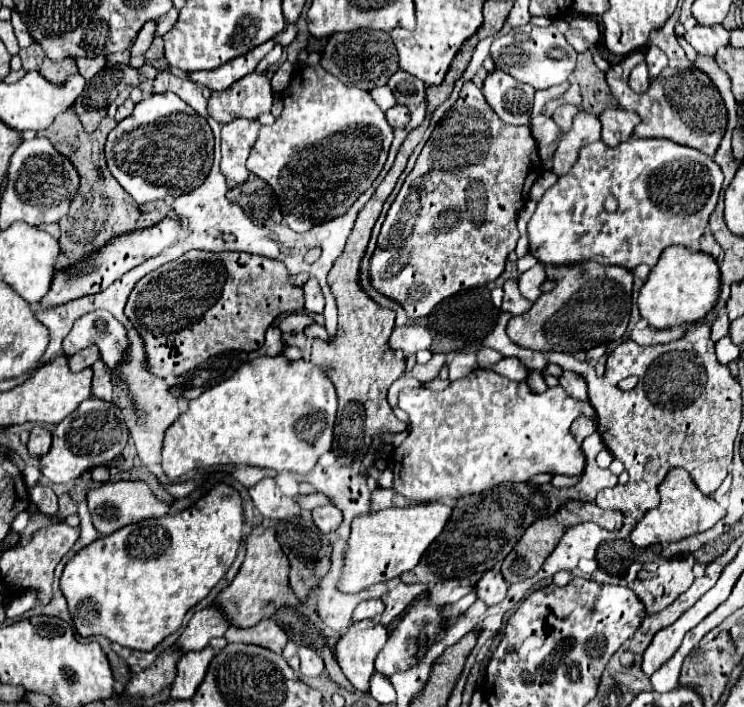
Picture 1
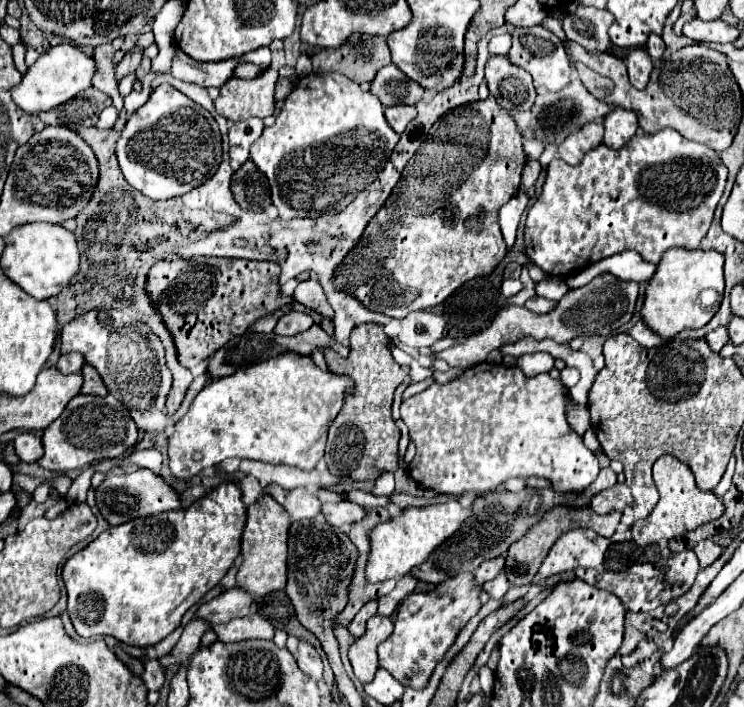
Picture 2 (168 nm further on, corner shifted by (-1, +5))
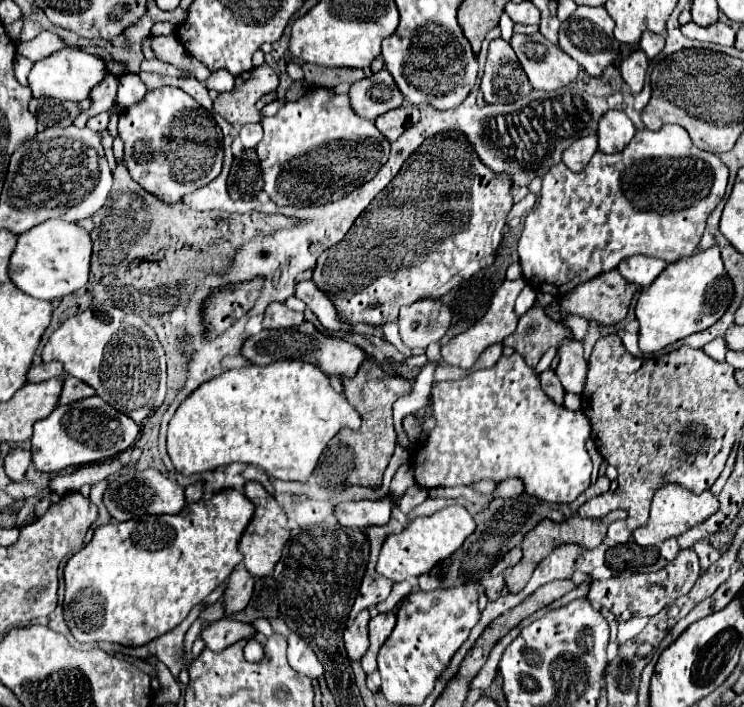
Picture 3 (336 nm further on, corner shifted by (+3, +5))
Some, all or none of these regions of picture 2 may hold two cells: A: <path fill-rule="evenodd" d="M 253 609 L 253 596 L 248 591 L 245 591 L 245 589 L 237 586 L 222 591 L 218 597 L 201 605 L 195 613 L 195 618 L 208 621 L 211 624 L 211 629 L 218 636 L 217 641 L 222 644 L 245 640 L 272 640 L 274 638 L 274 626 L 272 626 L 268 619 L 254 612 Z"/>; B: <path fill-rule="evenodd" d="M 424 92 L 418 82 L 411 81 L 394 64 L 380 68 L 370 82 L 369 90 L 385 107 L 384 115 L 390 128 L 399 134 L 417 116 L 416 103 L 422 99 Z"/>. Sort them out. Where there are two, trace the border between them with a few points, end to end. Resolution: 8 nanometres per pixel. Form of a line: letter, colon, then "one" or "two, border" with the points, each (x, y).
A: two, border (252, 610), (244, 616), (211, 625)
B: two, border (415, 106), (396, 104), (385, 108)

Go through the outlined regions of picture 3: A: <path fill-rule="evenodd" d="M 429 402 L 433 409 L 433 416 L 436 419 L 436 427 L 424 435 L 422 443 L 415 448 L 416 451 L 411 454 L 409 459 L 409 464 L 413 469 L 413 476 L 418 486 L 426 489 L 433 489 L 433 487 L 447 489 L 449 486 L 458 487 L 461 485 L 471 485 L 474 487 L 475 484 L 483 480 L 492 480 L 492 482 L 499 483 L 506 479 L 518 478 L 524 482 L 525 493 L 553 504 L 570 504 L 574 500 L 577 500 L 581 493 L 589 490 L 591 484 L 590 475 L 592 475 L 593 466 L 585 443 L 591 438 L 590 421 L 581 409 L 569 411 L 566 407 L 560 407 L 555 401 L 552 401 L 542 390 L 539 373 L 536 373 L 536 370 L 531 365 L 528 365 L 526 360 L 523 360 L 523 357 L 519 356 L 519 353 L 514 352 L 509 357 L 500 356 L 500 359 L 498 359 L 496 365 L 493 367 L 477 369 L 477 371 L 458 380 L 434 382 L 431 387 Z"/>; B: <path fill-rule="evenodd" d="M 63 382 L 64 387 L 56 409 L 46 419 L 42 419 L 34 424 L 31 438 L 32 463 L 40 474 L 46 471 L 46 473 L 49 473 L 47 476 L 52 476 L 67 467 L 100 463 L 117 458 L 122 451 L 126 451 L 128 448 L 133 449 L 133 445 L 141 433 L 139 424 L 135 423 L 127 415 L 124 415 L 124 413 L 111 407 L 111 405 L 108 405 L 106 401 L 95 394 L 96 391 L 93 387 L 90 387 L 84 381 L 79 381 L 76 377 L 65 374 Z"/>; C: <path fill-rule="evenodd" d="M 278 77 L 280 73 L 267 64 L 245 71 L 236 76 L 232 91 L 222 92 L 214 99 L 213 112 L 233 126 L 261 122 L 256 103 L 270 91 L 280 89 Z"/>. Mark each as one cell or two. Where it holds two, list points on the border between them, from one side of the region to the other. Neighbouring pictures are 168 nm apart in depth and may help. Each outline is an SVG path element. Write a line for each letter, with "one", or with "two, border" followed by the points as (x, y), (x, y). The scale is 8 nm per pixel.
A: one
B: two, border (95, 394), (65, 404), (58, 404)
C: one

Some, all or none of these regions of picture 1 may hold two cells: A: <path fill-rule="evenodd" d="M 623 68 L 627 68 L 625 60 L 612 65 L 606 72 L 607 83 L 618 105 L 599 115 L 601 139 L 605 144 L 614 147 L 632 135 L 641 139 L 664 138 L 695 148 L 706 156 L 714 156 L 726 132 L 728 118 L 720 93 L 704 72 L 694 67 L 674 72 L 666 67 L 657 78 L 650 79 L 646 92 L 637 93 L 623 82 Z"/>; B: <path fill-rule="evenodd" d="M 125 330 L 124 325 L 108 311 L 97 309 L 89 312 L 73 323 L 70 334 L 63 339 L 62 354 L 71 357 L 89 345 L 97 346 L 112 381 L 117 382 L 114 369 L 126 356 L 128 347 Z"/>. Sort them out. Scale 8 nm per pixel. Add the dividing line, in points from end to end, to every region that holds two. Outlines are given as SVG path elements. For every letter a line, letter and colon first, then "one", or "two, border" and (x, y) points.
A: two, border (617, 106), (630, 109), (639, 116), (639, 122), (633, 128), (633, 134)
B: one

